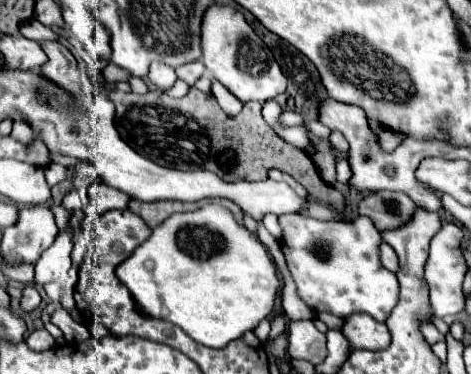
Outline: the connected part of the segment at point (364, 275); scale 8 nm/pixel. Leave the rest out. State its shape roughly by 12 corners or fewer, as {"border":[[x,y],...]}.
{"border":[[279,216],[299,298],[315,312],[385,322],[397,276],[381,234]]}

